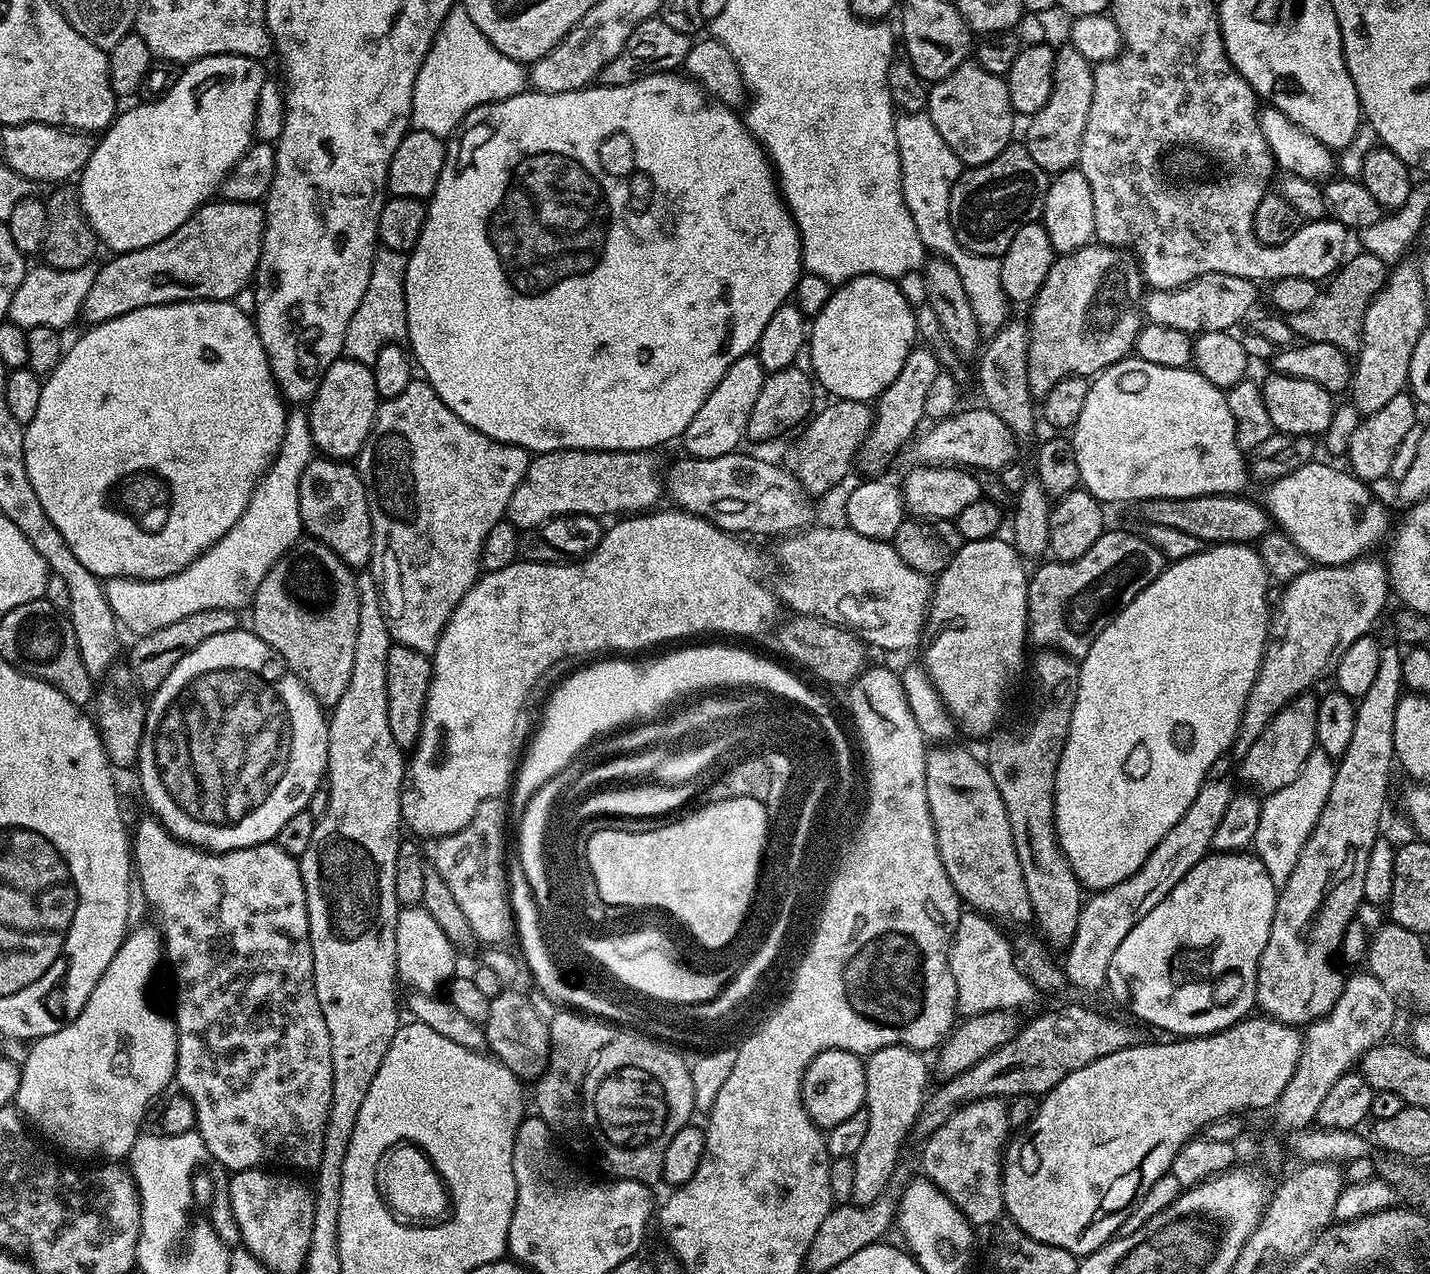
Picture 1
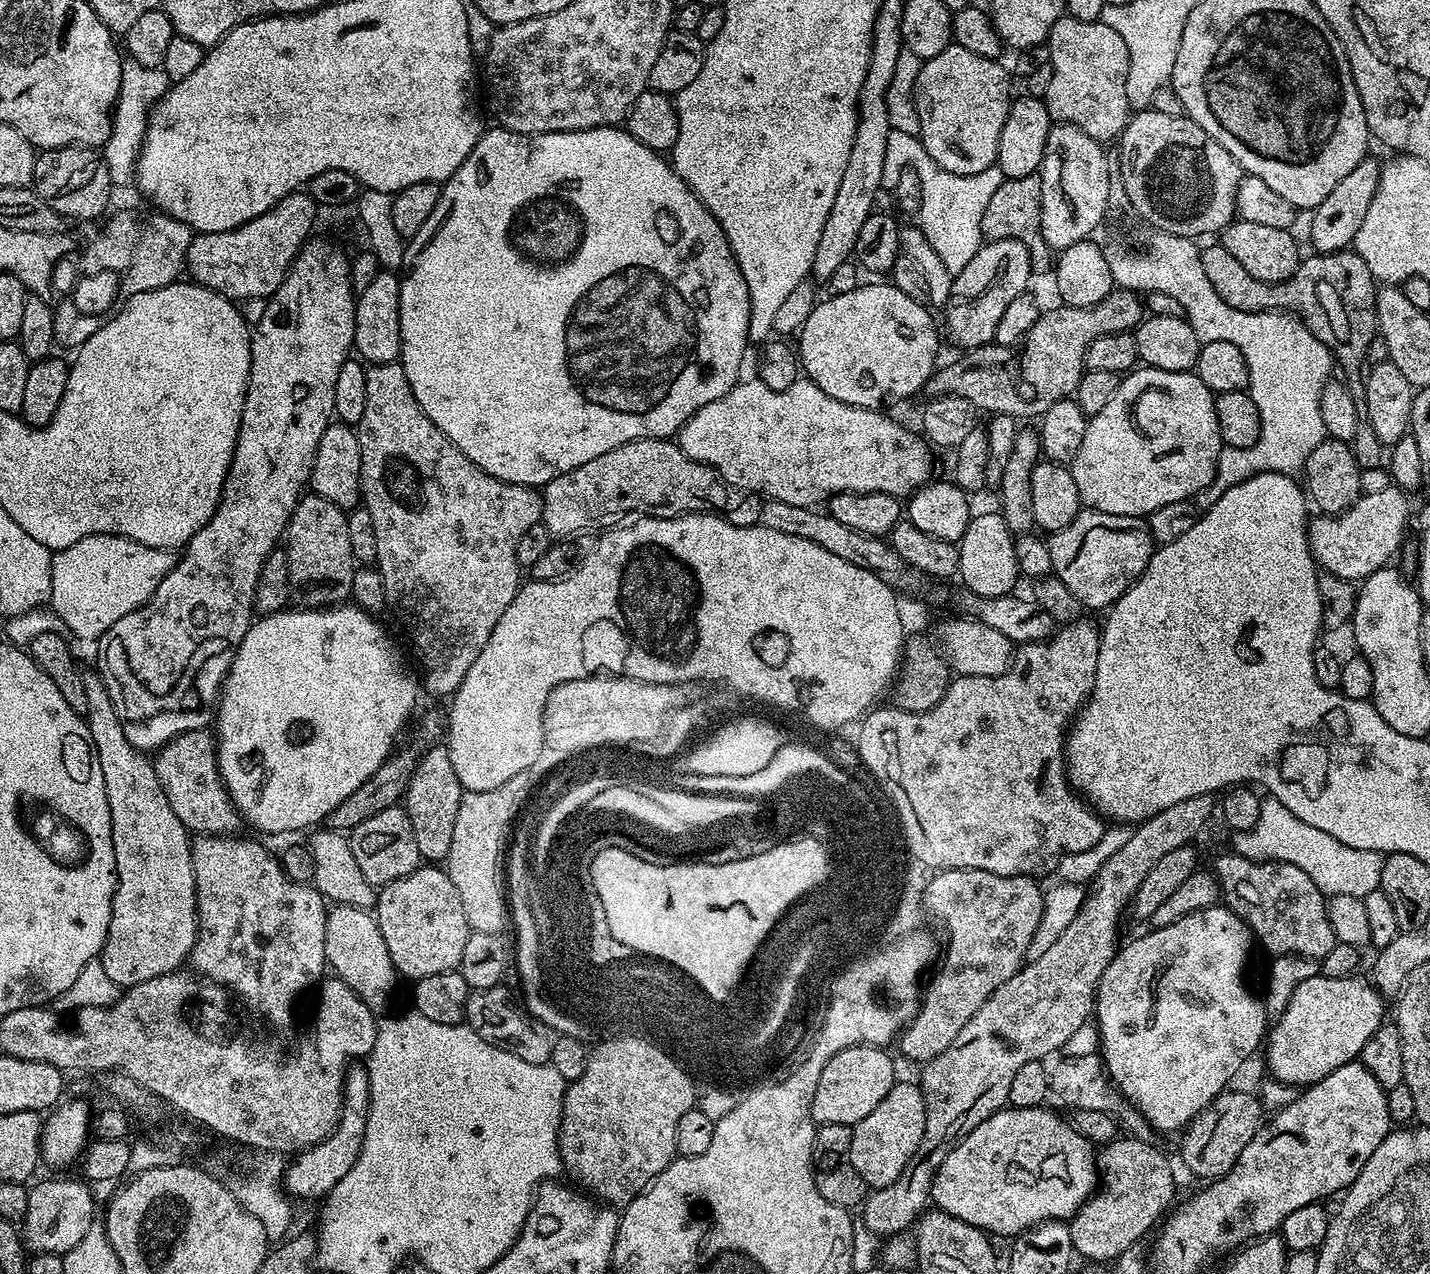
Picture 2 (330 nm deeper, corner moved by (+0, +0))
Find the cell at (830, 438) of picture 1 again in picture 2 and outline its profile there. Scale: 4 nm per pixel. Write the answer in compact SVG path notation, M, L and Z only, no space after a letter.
M1113 290L1102 302L1098 302L1089 308L1069 308L1067 306L1056 306L1053 312L1045 311L1030 326L1030 330L1020 341L1018 346L1010 344L983 344L980 348L973 348L961 360L953 364L937 367L928 379L926 392L929 397L957 396L966 398L981 413L995 414L997 416L1043 416L1054 402L1067 400L1075 393L1080 377L1084 375L1084 359L1086 350L1094 338L1102 338L1102 334L1114 334L1115 332L1132 332L1140 324L1146 315L1146 304L1135 292L1127 290Z

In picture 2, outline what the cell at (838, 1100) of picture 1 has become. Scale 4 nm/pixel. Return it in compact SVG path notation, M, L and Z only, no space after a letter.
M856 1044L852 1048L844 1048L830 1062L826 1062L826 1070L822 1070L822 1078L818 1078L818 1090L814 1090L812 1118L817 1125L830 1122L857 1124L886 1094L890 1094L893 1084L897 1083L896 1068L887 1056L885 1049L870 1044Z

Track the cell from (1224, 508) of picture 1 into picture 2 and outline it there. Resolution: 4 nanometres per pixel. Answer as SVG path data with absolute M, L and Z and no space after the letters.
M1390 486L1379 494L1362 494L1344 512L1336 516L1316 514L1308 521L1308 545L1312 557L1323 571L1338 578L1363 582L1367 576L1385 567L1396 551L1401 551L1404 531L1412 516L1409 493Z

